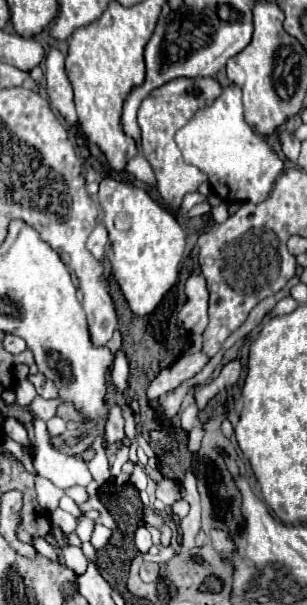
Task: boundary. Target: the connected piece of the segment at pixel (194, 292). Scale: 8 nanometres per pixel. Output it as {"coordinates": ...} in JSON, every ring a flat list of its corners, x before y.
{"coordinates":[[190,274,186,280,186,302,178,312,178,326,192,334,202,334,208,326,208,288,202,274]]}

